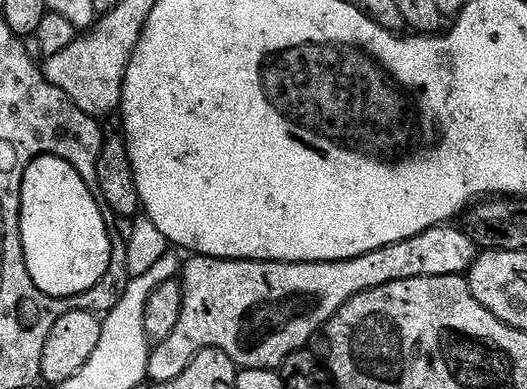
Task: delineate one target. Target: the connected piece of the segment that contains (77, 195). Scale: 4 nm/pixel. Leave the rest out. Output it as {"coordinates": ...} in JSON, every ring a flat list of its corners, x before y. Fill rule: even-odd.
{"coordinates":[[41,155,25,170,21,182,21,244,33,283,52,299,83,294,101,280,103,273,107,273,113,252,113,239,106,222,106,212,95,192,66,159,57,155]]}

